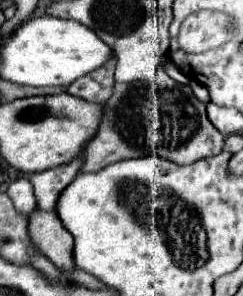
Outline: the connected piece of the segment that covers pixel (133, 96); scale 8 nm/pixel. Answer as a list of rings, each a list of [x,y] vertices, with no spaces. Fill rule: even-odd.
[[[158,68],[152,82],[114,86],[114,94],[106,102],[100,130],[86,146],[80,172],[98,172],[112,162],[146,156],[146,150],[172,162],[192,164],[200,158],[220,154],[222,144],[224,136],[208,120],[206,104],[192,94],[190,86],[178,84],[164,68]]]

